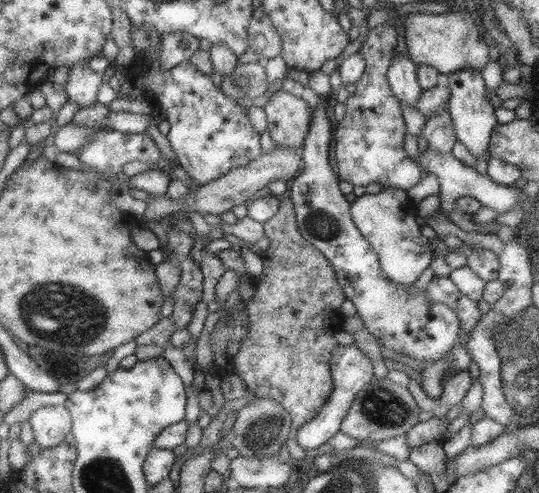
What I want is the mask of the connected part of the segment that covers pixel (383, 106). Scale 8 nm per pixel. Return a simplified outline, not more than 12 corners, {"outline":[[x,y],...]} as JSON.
{"outline":[[386,22],[360,48],[333,151],[339,180],[405,192],[422,177],[386,78]]}

